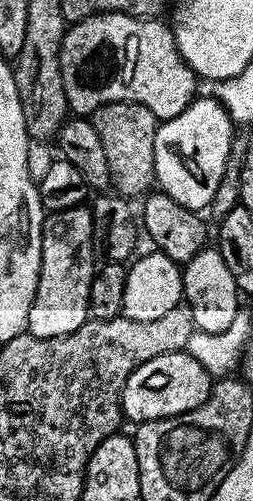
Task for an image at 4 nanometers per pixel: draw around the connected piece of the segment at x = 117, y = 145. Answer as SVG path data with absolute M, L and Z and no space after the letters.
M109 102L94 111L92 121L100 136L100 144L104 144L104 156L108 160L113 189L122 196L145 195L151 189L149 186L153 187L156 182L154 157L156 132L160 125L158 117L139 102Z

